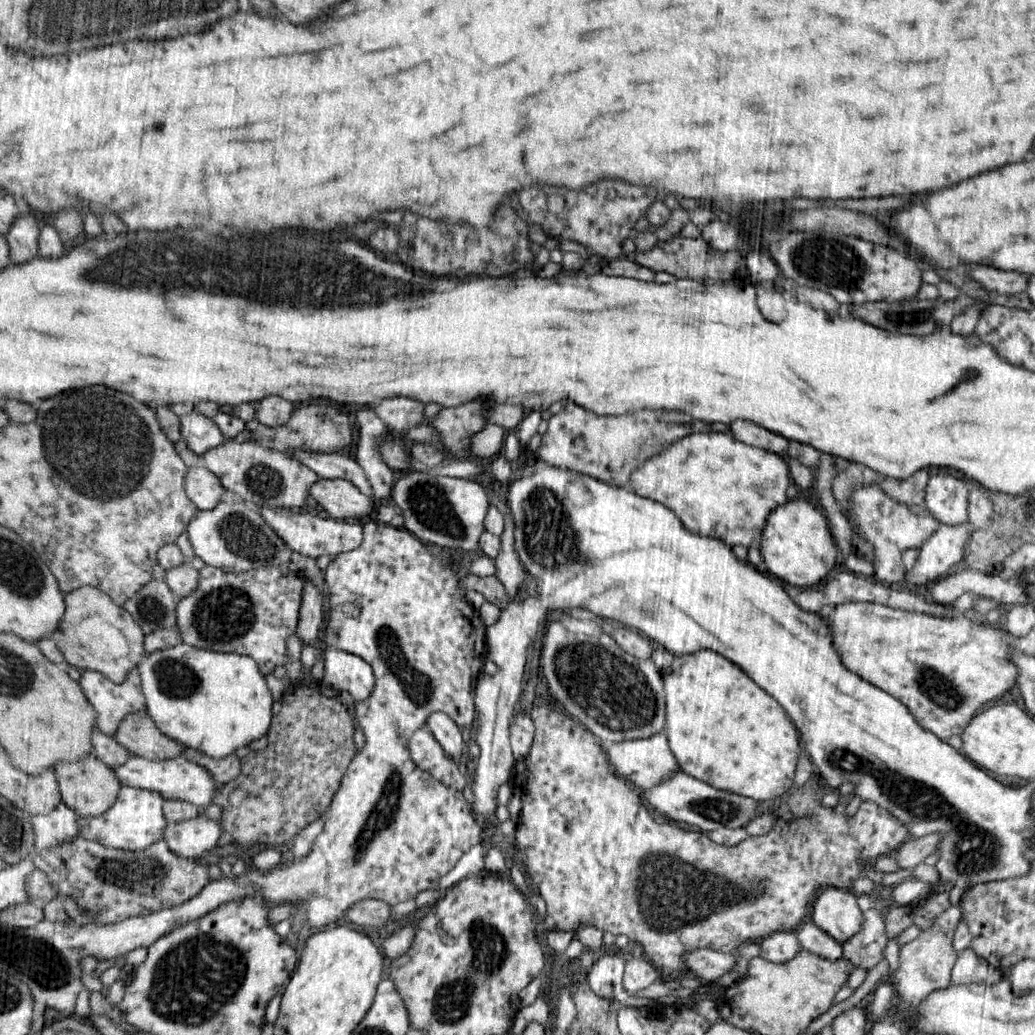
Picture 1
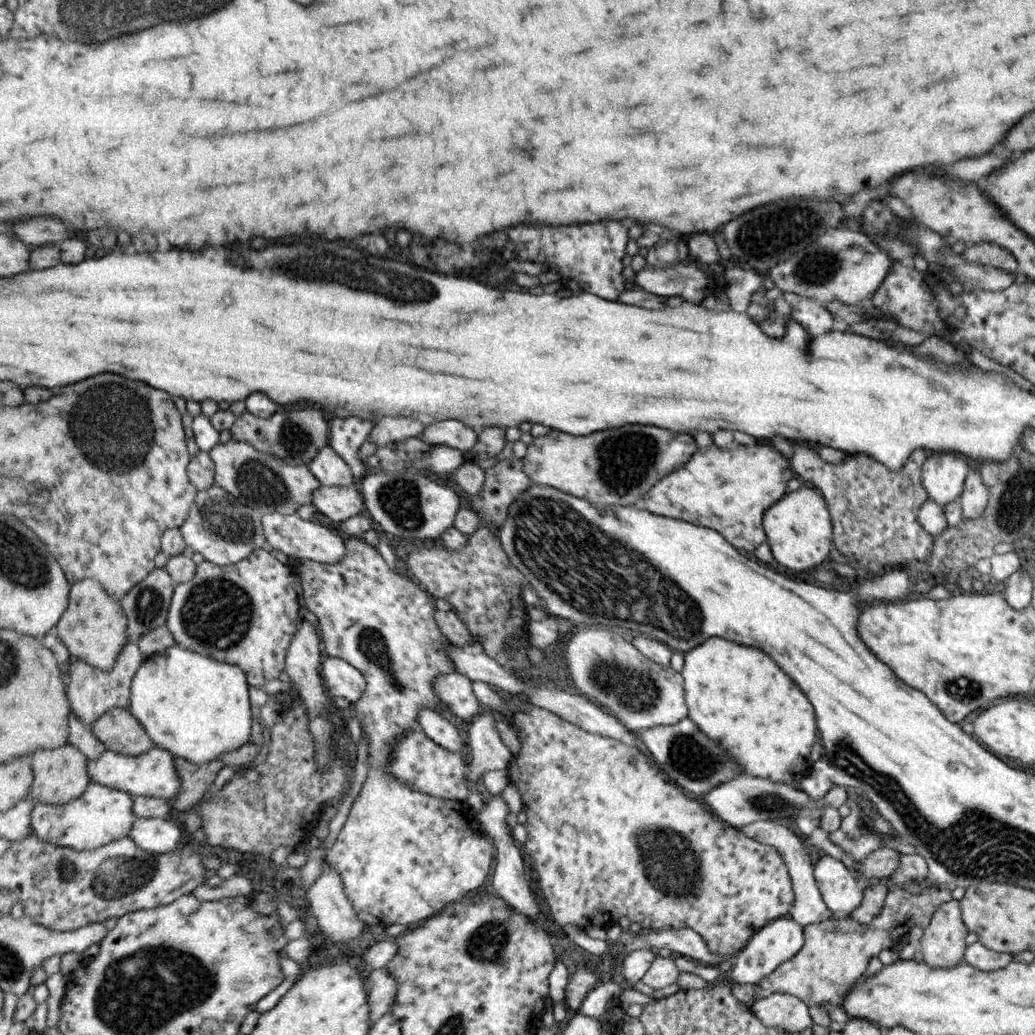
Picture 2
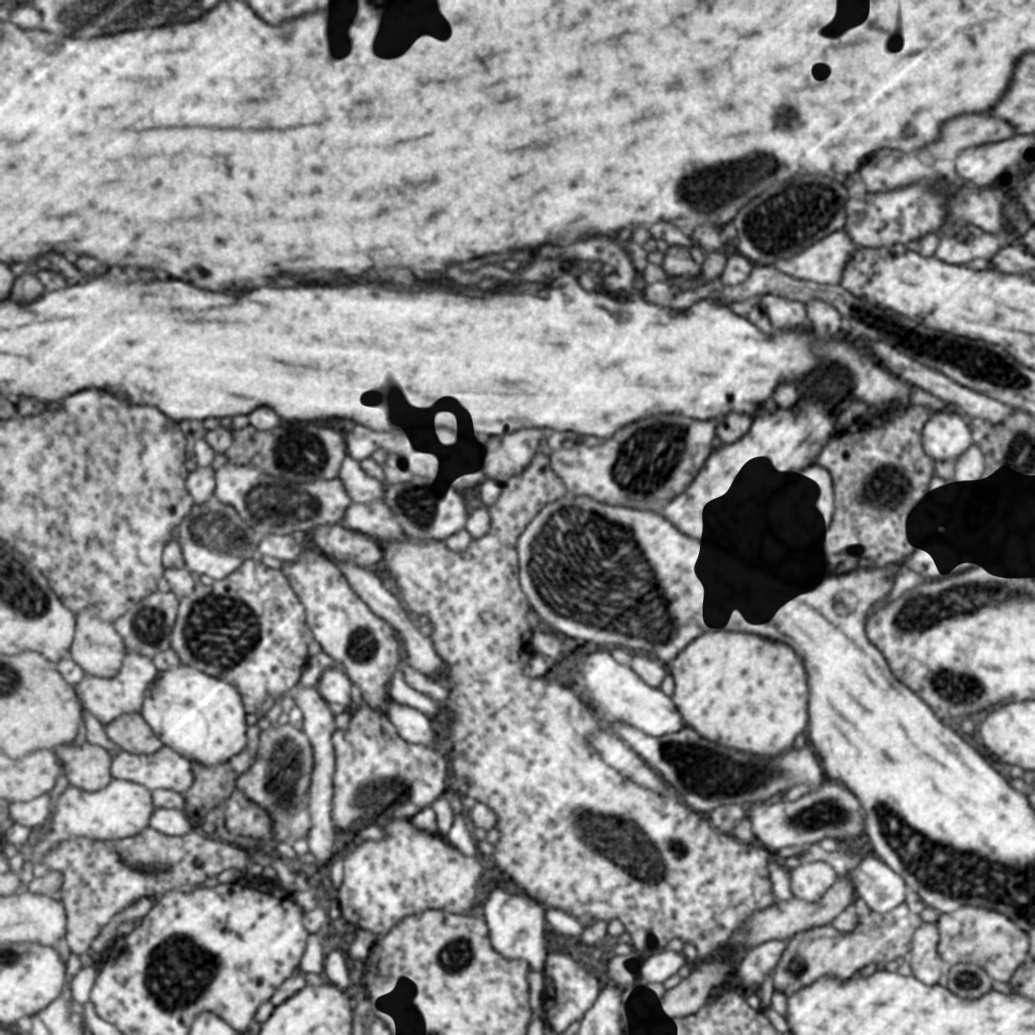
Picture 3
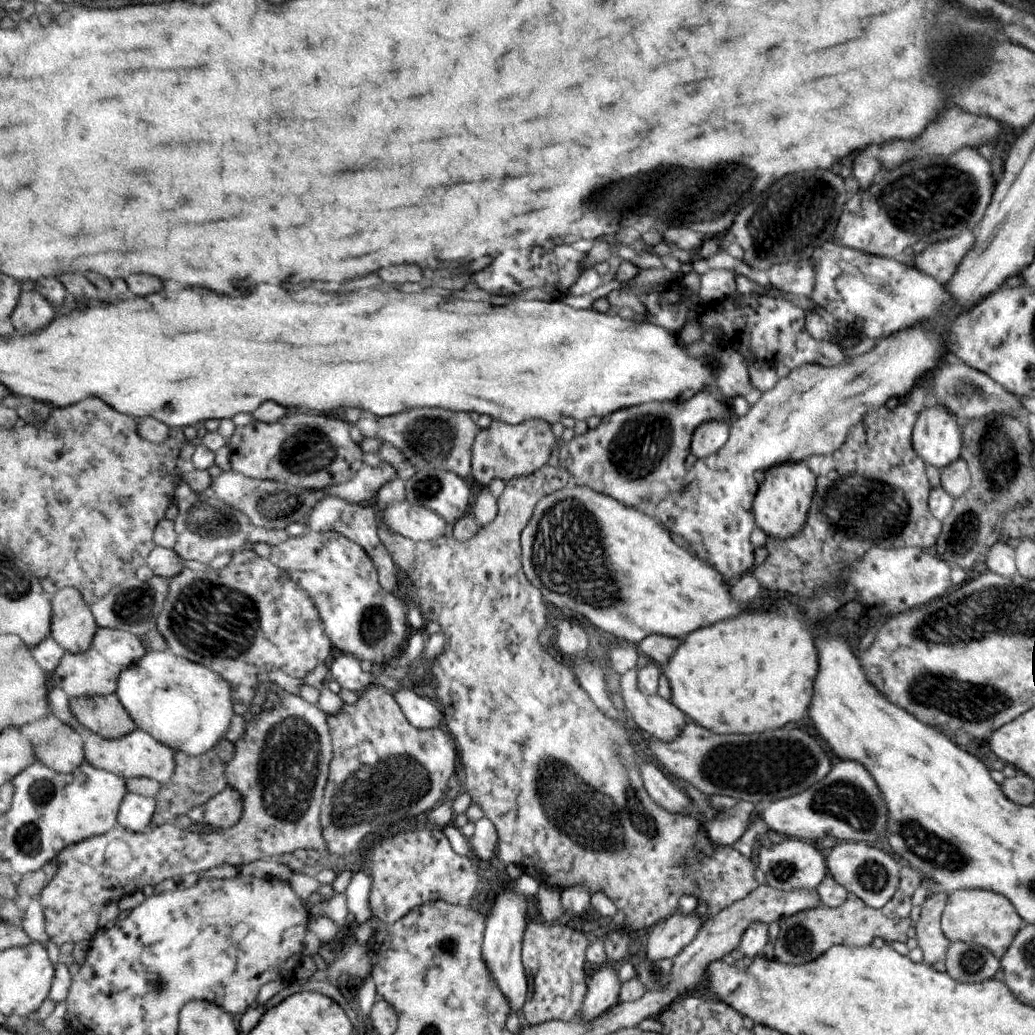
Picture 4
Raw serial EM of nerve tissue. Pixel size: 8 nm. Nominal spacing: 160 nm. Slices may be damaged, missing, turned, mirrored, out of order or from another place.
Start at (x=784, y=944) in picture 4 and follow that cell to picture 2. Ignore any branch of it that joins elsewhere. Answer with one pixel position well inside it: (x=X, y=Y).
(x=835, y=953)

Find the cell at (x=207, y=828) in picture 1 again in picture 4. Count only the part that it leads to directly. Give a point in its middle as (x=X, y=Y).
(x=137, y=814)

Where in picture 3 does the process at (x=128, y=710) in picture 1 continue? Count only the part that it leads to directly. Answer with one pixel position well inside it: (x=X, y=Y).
(x=124, y=695)

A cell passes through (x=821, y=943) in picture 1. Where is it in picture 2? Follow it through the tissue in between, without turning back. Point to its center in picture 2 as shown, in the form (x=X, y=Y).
(x=808, y=908)

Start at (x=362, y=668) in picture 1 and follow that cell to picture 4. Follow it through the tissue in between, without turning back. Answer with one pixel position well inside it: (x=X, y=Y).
(x=346, y=670)

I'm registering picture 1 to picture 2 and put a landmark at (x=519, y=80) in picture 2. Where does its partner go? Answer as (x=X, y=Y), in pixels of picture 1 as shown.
(x=520, y=64)

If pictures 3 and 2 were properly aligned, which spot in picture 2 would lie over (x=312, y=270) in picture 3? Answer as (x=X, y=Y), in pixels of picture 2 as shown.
(x=311, y=249)

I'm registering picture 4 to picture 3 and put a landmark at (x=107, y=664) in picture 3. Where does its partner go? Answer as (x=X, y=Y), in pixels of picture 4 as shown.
(x=92, y=645)

